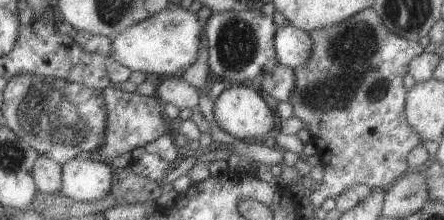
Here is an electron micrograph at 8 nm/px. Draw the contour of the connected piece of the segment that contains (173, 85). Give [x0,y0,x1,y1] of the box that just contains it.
[155,76,198,110]

